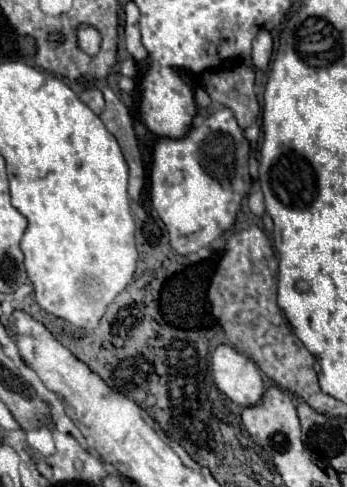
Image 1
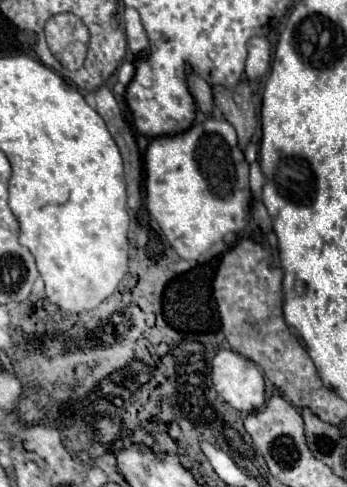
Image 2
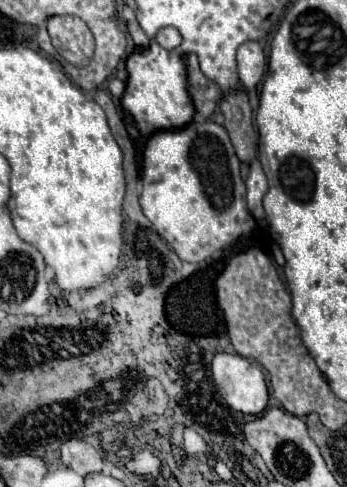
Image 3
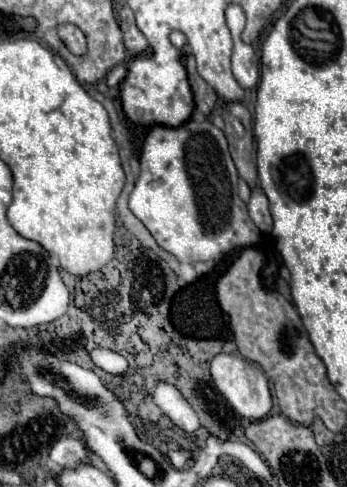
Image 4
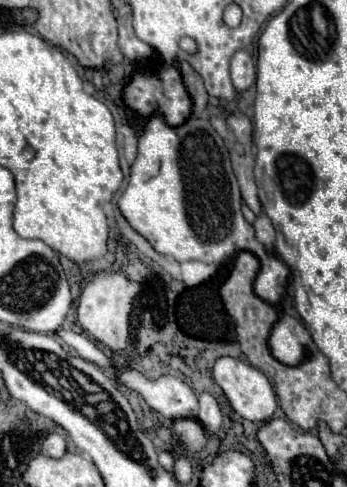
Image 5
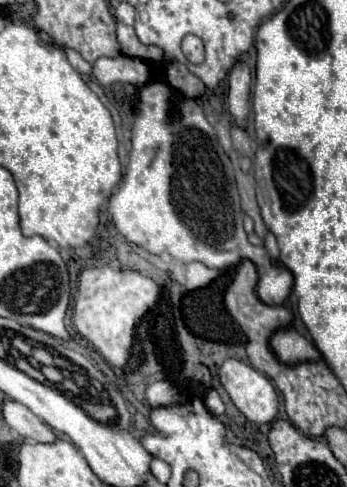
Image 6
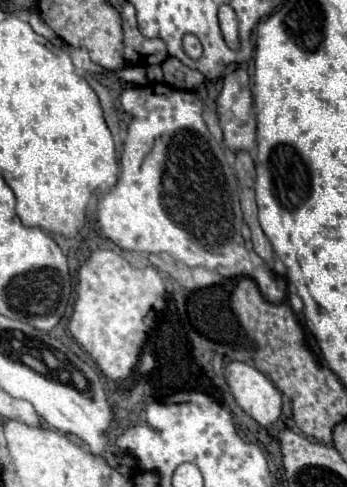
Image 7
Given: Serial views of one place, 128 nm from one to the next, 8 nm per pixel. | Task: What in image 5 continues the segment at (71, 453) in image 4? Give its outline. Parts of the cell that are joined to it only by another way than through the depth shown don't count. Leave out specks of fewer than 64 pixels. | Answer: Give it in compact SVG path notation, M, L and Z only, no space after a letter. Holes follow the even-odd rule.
M48 432L42 442L42 450L54 458L60 458L66 452L66 448L68 448L68 444L62 438L62 434L58 434L58 432Z

